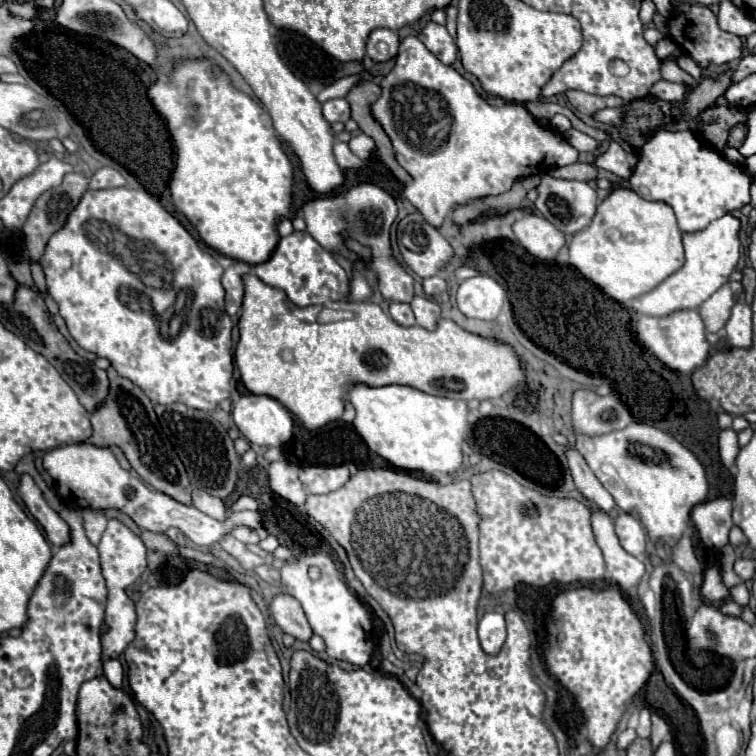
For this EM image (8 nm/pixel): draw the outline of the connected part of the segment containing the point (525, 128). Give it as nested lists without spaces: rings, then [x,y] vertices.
[[[414,35],[402,39],[400,43],[400,51],[398,51],[398,59],[396,59],[396,65],[394,69],[382,79],[382,95],[380,99],[372,105],[372,113],[374,117],[380,121],[380,125],[384,127],[384,131],[388,133],[388,137],[392,139],[392,145],[394,145],[394,151],[396,151],[396,159],[398,163],[412,175],[412,183],[404,189],[404,197],[424,215],[424,219],[432,225],[432,227],[440,227],[446,219],[446,215],[450,213],[450,209],[454,209],[456,205],[460,203],[470,203],[472,199],[478,199],[478,197],[486,197],[486,195],[500,195],[504,191],[508,191],[512,187],[512,183],[518,179],[518,177],[528,177],[528,175],[542,175],[546,171],[550,171],[552,167],[562,167],[562,165],[572,165],[578,161],[578,151],[570,145],[570,141],[566,137],[562,137],[556,129],[552,127],[544,127],[542,123],[538,123],[522,103],[514,103],[514,101],[508,101],[506,105],[502,107],[496,107],[496,105],[490,105],[482,99],[482,95],[474,89],[474,85],[462,77],[452,65],[444,65],[436,55],[432,55]]]

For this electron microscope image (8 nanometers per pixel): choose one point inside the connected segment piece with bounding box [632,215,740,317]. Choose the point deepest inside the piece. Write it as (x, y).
(711, 255)

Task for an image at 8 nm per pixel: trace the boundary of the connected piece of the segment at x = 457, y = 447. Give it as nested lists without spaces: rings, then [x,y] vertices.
[[[350,387],[350,403],[356,409],[354,427],[368,449],[398,469],[434,473],[456,473],[462,467],[462,445],[468,431],[466,401],[434,397],[412,387]]]

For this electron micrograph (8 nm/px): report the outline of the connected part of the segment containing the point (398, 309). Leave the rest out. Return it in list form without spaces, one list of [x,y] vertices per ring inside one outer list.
[[[390,303],[390,315],[392,315],[392,319],[394,319],[398,325],[402,325],[402,327],[412,327],[412,325],[416,325],[414,313],[412,313],[410,305],[406,305],[406,303]]]

